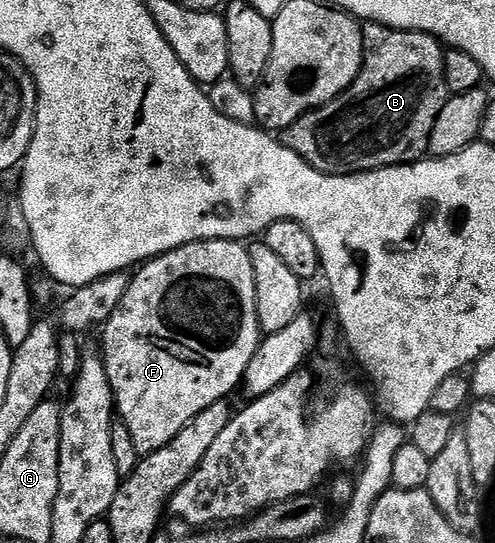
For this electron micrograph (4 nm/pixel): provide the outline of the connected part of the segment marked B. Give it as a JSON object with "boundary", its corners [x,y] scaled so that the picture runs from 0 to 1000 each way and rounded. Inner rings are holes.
{"boundary":[[[749,41],[737,42],[733,53],[735,112],[723,144],[715,144],[709,158],[683,173],[683,180],[632,206],[610,210],[602,225],[570,245],[570,262],[580,273],[661,324],[719,324],[727,317],[800,309],[806,302],[838,302],[842,295],[859,293],[867,285],[877,225],[885,225],[885,210],[893,210],[893,195],[901,195],[909,175],[897,120],[901,88],[881,68]]]}

